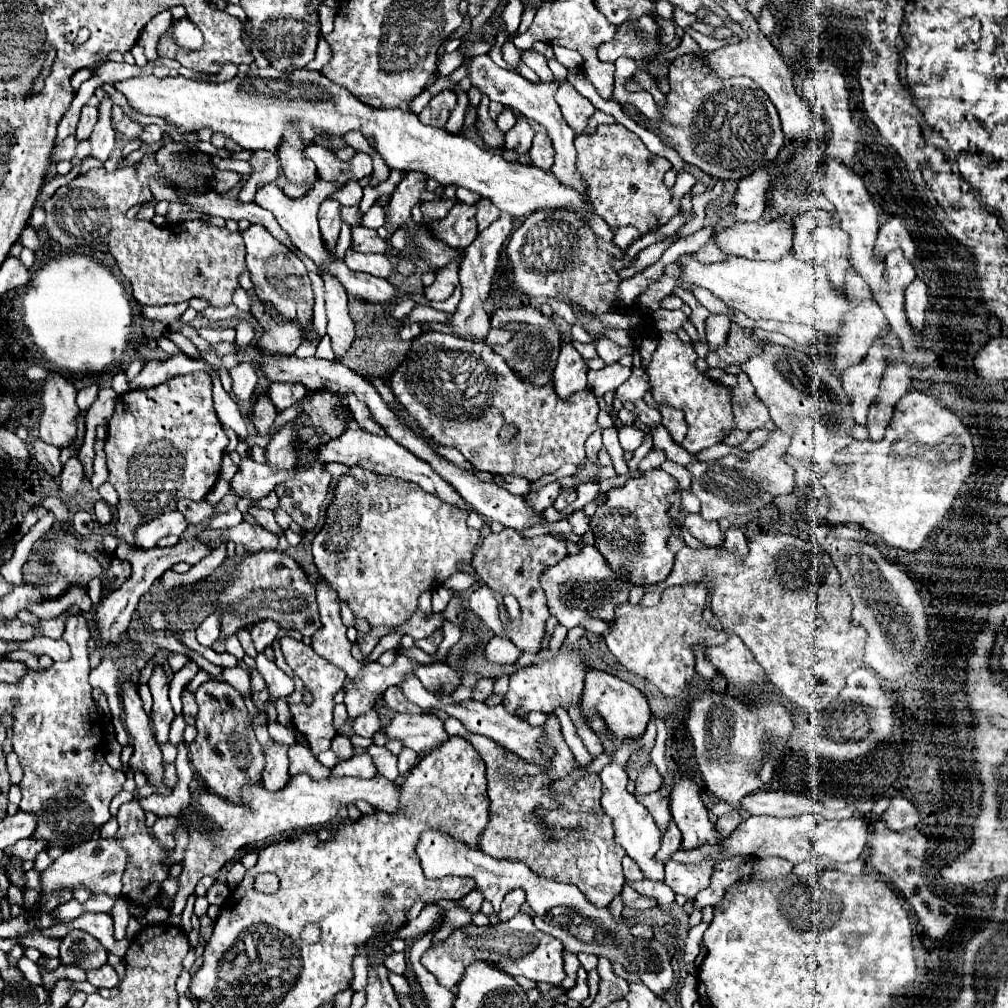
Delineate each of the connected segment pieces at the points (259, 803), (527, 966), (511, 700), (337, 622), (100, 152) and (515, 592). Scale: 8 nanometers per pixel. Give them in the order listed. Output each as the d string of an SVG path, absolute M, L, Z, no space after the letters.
M293 775L289 779L289 785L285 785L285 789L279 789L279 791L267 791L261 783L245 785L241 793L241 803L225 801L225 797L217 797L215 793L201 789L197 803L191 801L187 813L181 813L177 817L159 817L151 827L153 837L157 837L157 841L167 851L173 851L175 829L183 823L185 817L187 821L191 821L191 827L187 825L189 843L185 847L185 855L181 861L183 871L179 875L179 887L177 887L170 913L181 915L186 905L187 895L193 893L197 881L205 875L217 875L243 847L259 847L271 835L279 835L295 829L307 829L313 825L323 825L337 815L341 805L349 807L357 799L363 799L383 811L395 813L399 809L399 785L395 785L395 781L387 781L383 775L377 775L373 779L335 777L335 779L321 779L321 781L315 781L309 775Z
M519 911L511 921L505 921L499 925L477 927L477 925L469 923L461 929L455 929L443 943L431 945L427 949L427 953L421 957L423 967L431 975L435 975L439 985L443 985L447 989L457 985L459 979L463 977L465 969L475 961L495 963L497 967L501 967L501 971L509 973L511 977L523 975L531 981L543 981L549 985L561 985L561 981L565 979L563 943L559 939L535 929L531 917L523 911Z
M561 651L557 653L553 659L529 665L529 667L521 667L517 673L513 673L509 677L509 691L503 699L505 709L509 709L509 713L517 713L517 709L525 709L525 715L531 711L541 711L541 713L555 713L557 707L569 709L573 705L581 703L581 695L583 695L583 687L585 687L585 673L589 671L589 663L585 653L581 651Z
M323 581L317 583L317 603L321 613L321 629L313 635L313 649L317 655L325 657L333 665L341 667L347 677L355 677L361 669L361 663L351 655L351 643L345 637L347 627L341 623L337 595Z
M111 99L103 101L99 105L101 109L101 115L99 115L99 121L91 133L91 157L105 163L113 151L113 145L115 145L115 133L111 129L111 119L109 119L109 113L111 113Z
M505 529L501 533L489 533L477 549L473 549L471 565L481 575L481 579L501 595L513 595L521 605L521 617L503 623L507 639L511 639L523 653L541 651L541 639L545 633L545 621L549 619L549 609L545 593L539 583L541 571L559 563L567 555L565 543L553 535L533 538L521 537L515 529Z

